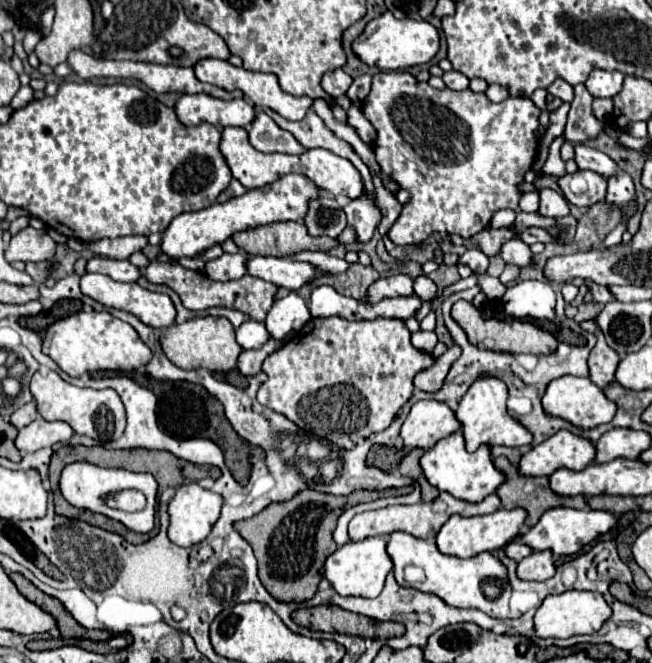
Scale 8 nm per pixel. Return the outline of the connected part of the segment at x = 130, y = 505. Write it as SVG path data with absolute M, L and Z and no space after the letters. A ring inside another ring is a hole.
M120 490L120 494L112 494L112 498L108 498L108 506L116 506L126 512L142 510L144 504L146 504L146 498L138 490Z

